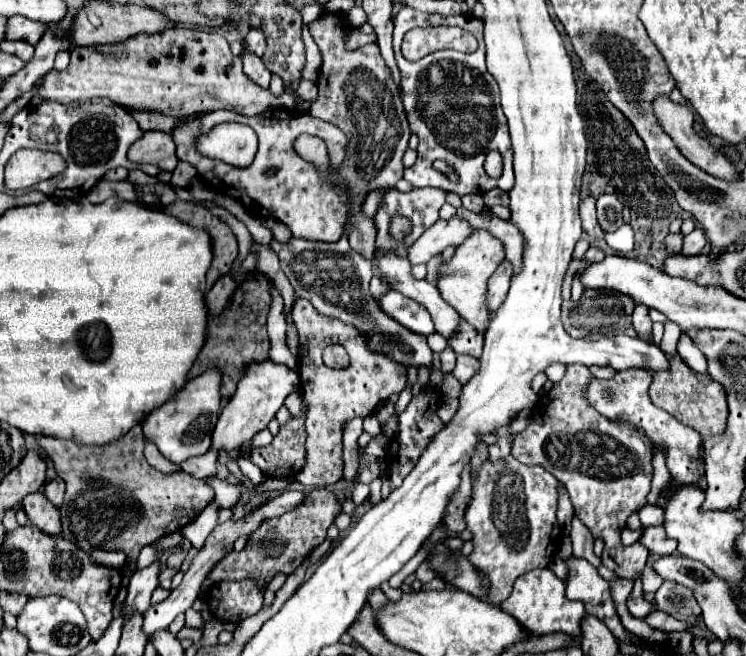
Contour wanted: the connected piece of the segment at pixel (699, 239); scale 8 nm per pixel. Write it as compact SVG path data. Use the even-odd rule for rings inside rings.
M695 228L690 234L684 236L683 251L689 255L698 255L705 246L703 229Z

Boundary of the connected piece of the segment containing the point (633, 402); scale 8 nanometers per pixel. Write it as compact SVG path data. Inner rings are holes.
M632 368L626 372L616 372L616 376L610 380L598 380L598 378L590 380L590 384L584 390L584 398L592 408L596 408L608 420L618 420L618 422L626 422L634 426L652 442L656 452L664 450L666 466L674 480L694 484L704 474L704 462L698 456L702 438L698 436L698 432L694 432L692 428L686 428L684 424L674 420L674 416L670 416L668 412L664 412L662 408L650 402L648 398L650 382L652 382L652 372ZM606 392L610 392L612 398L606 398Z

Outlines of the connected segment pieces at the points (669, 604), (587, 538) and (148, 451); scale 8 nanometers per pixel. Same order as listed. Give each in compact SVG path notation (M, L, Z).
M664 580L664 584L656 592L656 604L662 612L686 622L694 622L694 618L700 614L698 602L694 600L690 588L674 584L672 580Z
M574 518L572 522L572 546L574 546L574 556L586 558L594 566L602 564L602 560L594 554L594 538L590 530L578 518Z
M146 440L146 442L144 442L144 456L146 456L146 460L148 460L152 466L156 466L158 470L172 472L172 470L180 468L178 464L172 464L170 460L166 460L166 458L158 452L158 448L154 448L154 444L152 444L150 440Z

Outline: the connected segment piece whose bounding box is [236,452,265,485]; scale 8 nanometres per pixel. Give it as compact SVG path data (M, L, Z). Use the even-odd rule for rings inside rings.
M238 452L238 466L242 470L242 474L246 475L254 485L261 484L265 480L262 471L250 460L248 452Z

